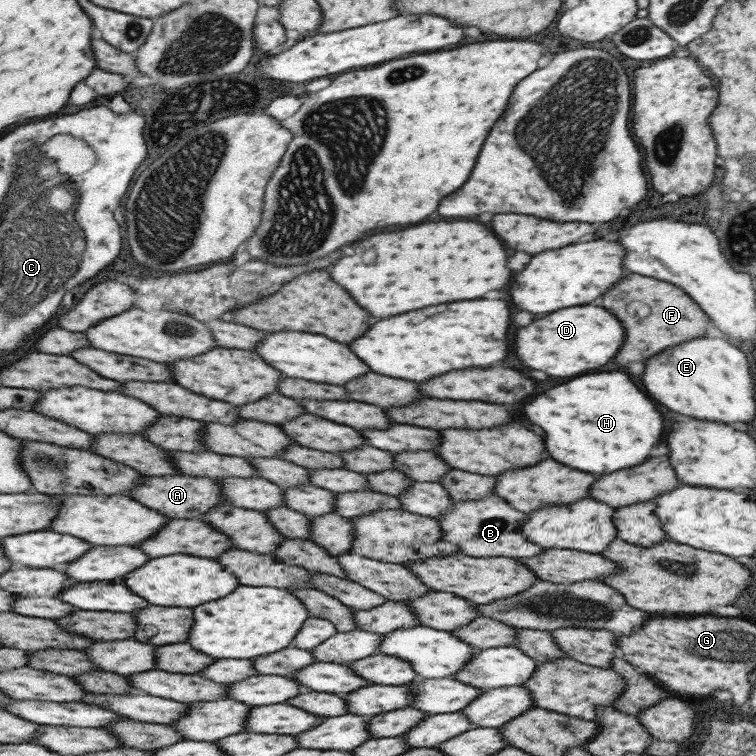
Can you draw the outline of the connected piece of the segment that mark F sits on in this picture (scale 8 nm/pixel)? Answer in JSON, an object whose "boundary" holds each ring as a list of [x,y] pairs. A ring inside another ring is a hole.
{"boundary":[[[626,273],[625,278],[617,286],[613,286],[609,292],[605,292],[605,296],[601,296],[599,306],[615,314],[625,328],[625,340],[621,344],[621,350],[613,358],[615,364],[623,366],[631,362],[643,362],[659,354],[661,350],[705,335],[707,328],[712,328],[706,313],[699,310],[699,306],[680,288],[637,273]]]}

